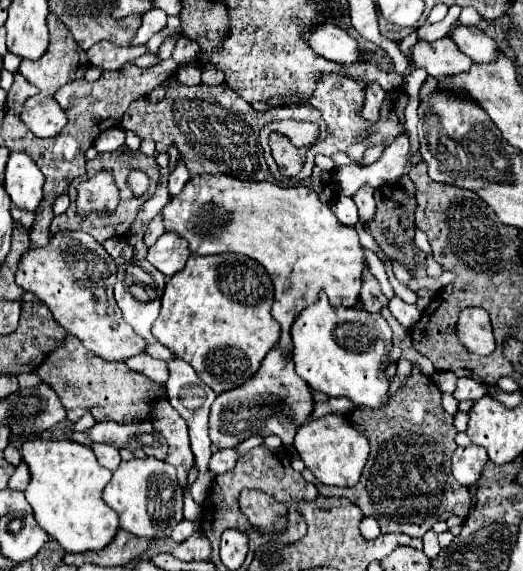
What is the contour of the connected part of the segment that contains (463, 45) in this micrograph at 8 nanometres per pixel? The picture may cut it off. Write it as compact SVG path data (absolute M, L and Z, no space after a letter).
M454 26L452 40L458 48L478 64L492 64L500 54L498 44L474 26Z

